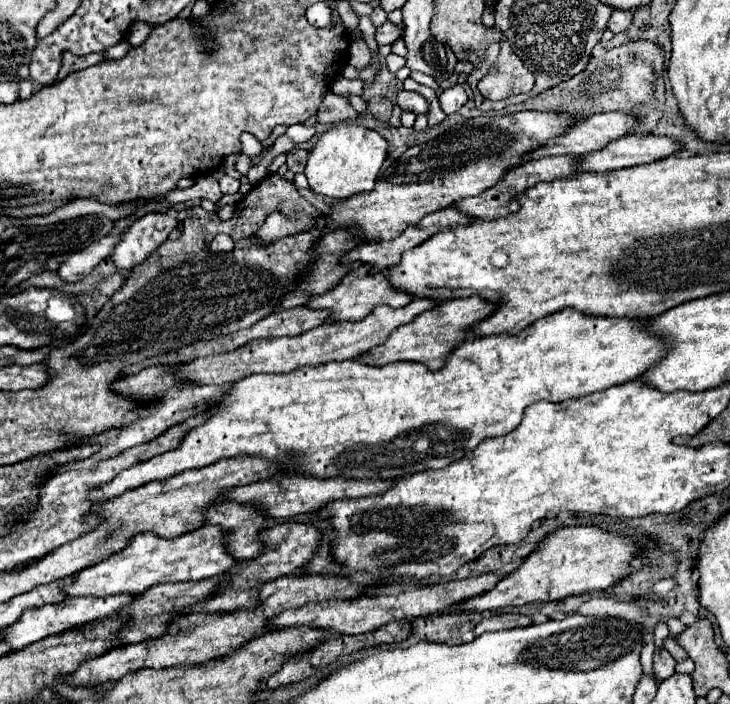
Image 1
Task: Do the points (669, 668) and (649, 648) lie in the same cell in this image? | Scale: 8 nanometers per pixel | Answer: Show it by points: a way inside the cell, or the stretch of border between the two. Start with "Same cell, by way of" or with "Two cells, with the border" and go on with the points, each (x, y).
Two cells, with the border (654, 677), (652, 659), (656, 647)

